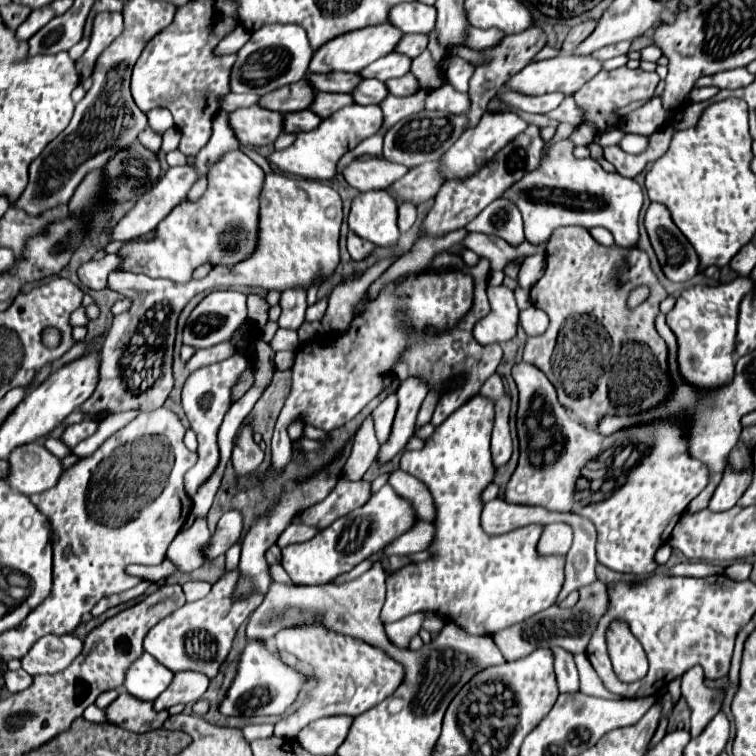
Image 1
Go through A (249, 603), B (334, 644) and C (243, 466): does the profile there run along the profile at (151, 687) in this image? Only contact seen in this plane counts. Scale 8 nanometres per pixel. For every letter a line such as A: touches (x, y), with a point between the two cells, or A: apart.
A: touches (159, 661)
B: apart
C: apart

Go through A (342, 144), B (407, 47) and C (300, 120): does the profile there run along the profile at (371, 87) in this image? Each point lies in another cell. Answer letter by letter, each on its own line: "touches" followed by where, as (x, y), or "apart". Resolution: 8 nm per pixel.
A: touches (366, 104)
B: apart
C: apart

